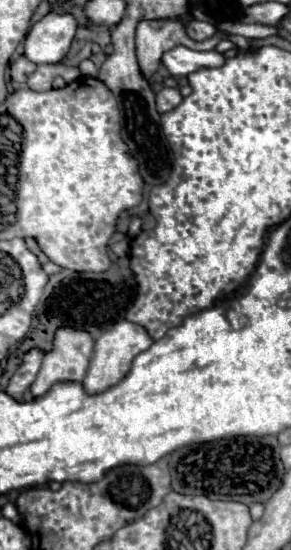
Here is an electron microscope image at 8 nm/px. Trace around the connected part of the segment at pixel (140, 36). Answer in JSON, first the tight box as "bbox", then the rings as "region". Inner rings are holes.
{"bbox":[136,21,226,79],"region":[[[140,21],[136,29],[136,57],[140,71],[144,79],[150,79],[158,67],[162,67],[166,51],[178,45],[188,45],[194,51],[212,51],[224,37],[226,33],[218,31],[214,37],[198,43],[188,39],[182,21]]]}

